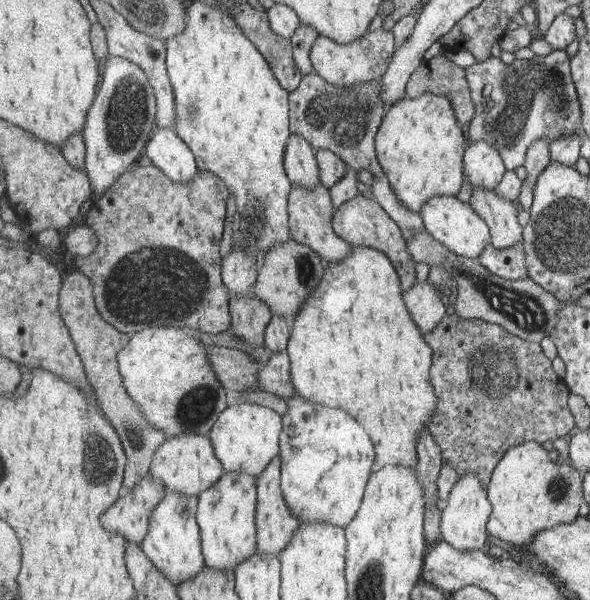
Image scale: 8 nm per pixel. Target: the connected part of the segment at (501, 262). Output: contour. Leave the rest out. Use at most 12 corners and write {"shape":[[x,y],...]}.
{"shape":[[524,239],[510,248],[489,243],[478,259],[508,280],[531,278]]}

